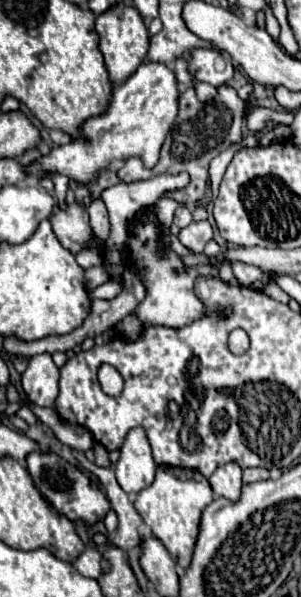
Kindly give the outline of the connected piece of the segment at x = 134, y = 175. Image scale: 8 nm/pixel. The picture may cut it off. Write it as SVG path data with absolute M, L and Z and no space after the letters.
M222 85L218 87L218 95L212 101L210 113L214 117L208 117L208 103L198 101L194 89L186 89L180 99L180 109L178 109L178 117L162 145L162 153L160 153L160 161L156 163L156 167L146 169L142 167L140 159L128 159L124 163L124 167L118 171L120 181L132 183L132 181L146 181L150 177L162 175L162 173L170 173L170 175L178 175L182 171L186 171L190 175L190 183L184 189L178 191L168 191L162 197L170 197L178 203L184 203L188 207L196 205L204 193L206 193L206 181L208 181L208 163L220 155L222 151L226 151L230 145L240 143L242 141L242 123L244 123L244 101L238 97L236 89Z

